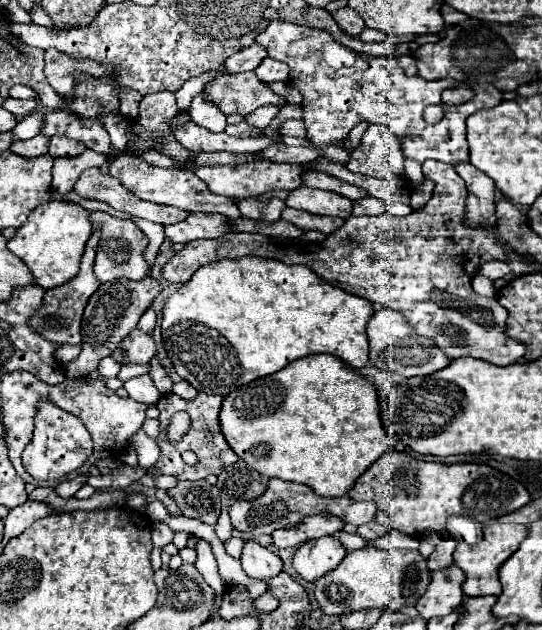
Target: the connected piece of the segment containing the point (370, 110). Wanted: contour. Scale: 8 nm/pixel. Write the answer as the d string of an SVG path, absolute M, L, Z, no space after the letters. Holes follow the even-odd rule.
M274 20L268 24L268 28L258 34L256 42L260 46L266 48L268 56L274 60L282 60L284 64L290 66L290 84L294 88L298 88L304 96L304 124L308 130L308 140L314 144L324 144L324 142L334 142L340 138L346 138L348 132L362 120L368 122L380 122L380 124L390 124L394 134L400 138L400 148L406 156L424 162L426 158L434 158L446 164L454 164L460 160L468 160L468 146L466 146L466 118L472 112L478 112L482 108L490 108L496 106L502 100L502 92L494 90L494 86L486 86L486 84L470 84L470 90L474 92L474 96L458 106L450 106L444 104L440 100L442 90L448 88L446 80L438 80L438 82L428 82L424 78L418 76L406 76L404 70L398 66L398 60L394 56L366 56L366 54L358 54L354 50L348 50L346 46L342 46L340 42L334 40L332 34L328 34L326 30L318 30L318 28L310 28L310 26L300 26L300 24L292 24L286 20ZM426 104L440 104L444 110L444 118L438 124L428 124L422 118L422 110L426 108Z

